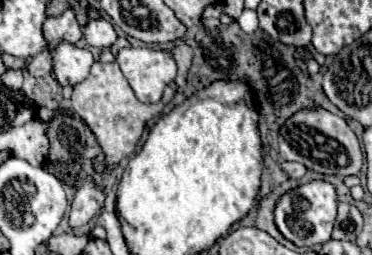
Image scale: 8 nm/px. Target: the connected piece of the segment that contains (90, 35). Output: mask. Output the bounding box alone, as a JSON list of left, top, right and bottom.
[84,17,116,49]

